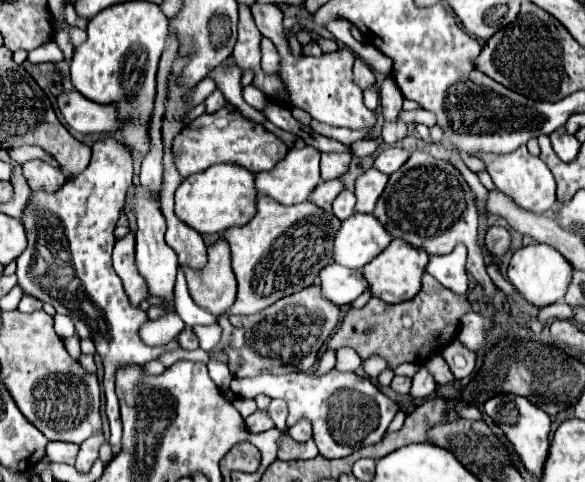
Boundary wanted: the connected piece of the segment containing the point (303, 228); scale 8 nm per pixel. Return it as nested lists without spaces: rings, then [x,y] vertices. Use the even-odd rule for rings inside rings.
[[[260,196],[256,200],[256,208],[256,216],[246,226],[222,232],[224,240],[230,244],[232,270],[238,280],[238,296],[236,302],[224,312],[226,318],[232,314],[248,316],[262,312],[276,300],[312,286],[318,272],[332,262],[332,240],[340,224],[332,212],[324,212],[310,202],[282,206],[268,196]],[[290,228],[292,236],[284,236]]]

